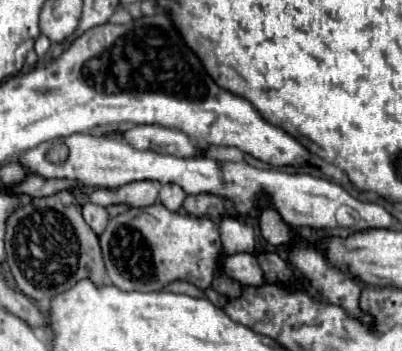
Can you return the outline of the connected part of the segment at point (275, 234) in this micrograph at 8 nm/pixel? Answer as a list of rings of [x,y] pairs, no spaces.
[[[266,206],[262,210],[262,216],[260,216],[260,228],[262,228],[262,236],[278,246],[278,244],[288,244],[292,240],[292,234],[290,234],[290,226],[278,216],[278,212],[272,208],[272,206]]]

